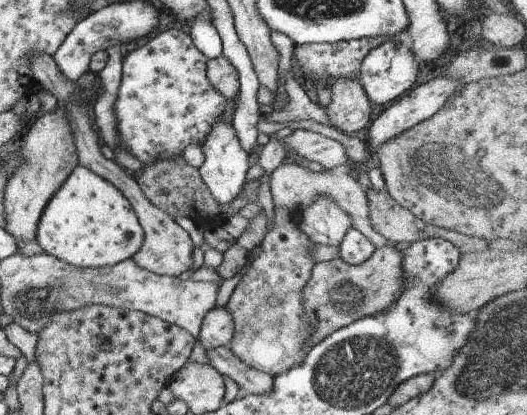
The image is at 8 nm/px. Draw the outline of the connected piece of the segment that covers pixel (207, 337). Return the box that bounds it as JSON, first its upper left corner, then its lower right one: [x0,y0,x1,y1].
[198,306,234,351]

